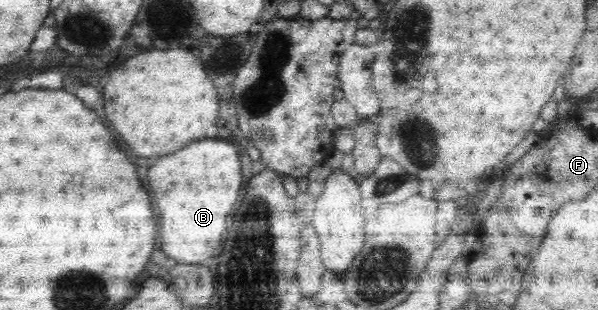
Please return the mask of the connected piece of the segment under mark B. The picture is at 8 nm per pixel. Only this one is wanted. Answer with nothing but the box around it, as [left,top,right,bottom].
[148,138,242,263]

